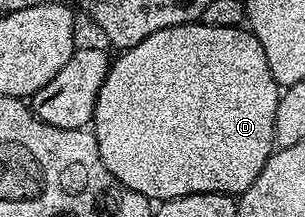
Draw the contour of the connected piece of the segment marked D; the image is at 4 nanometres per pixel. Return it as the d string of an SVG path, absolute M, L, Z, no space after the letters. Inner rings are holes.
M201 21L176 25L168 29L160 29L160 33L152 33L152 37L144 37L140 45L125 48L119 59L115 58L110 64L110 71L104 77L104 85L100 85L100 93L96 97L96 109L92 120L92 130L100 157L118 182L128 189L146 196L151 201L165 201L175 199L181 195L195 195L196 193L212 193L219 191L221 195L241 196L260 177L260 169L270 160L276 150L274 142L274 126L276 125L276 105L280 88L272 77L272 69L268 69L268 57L264 57L264 49L254 32L242 27L216 29L212 25L204 25Z

